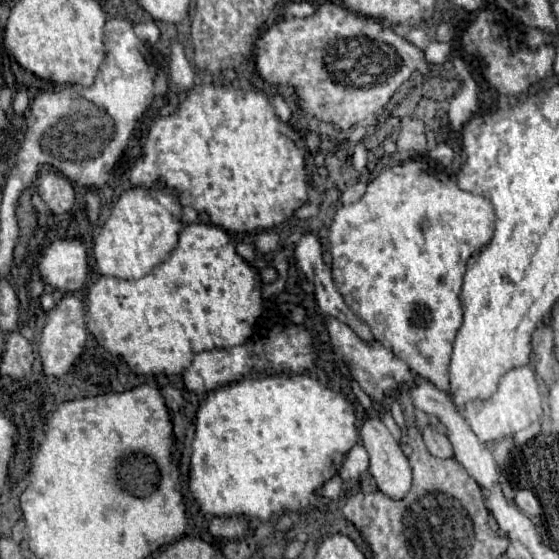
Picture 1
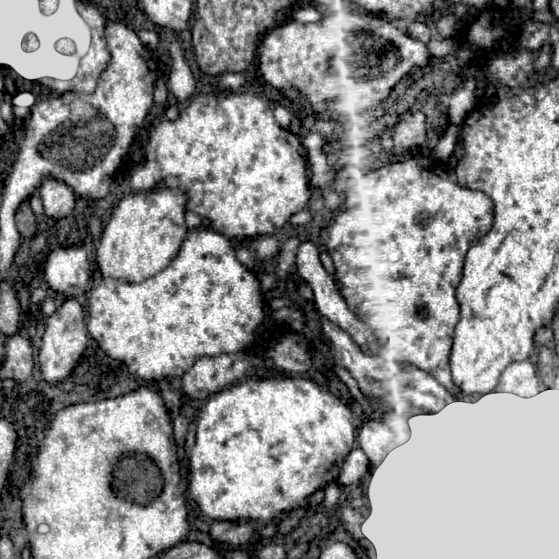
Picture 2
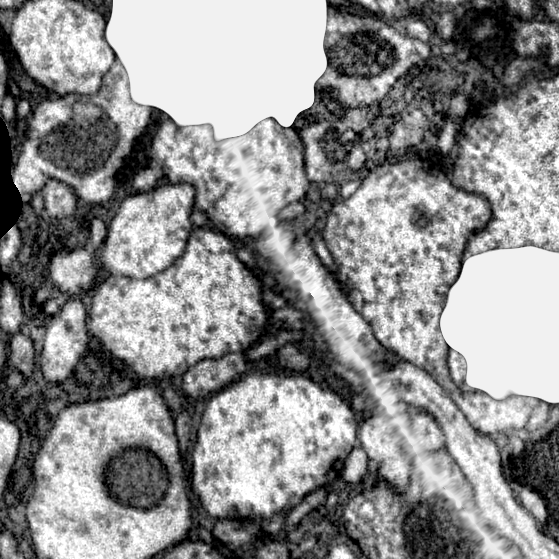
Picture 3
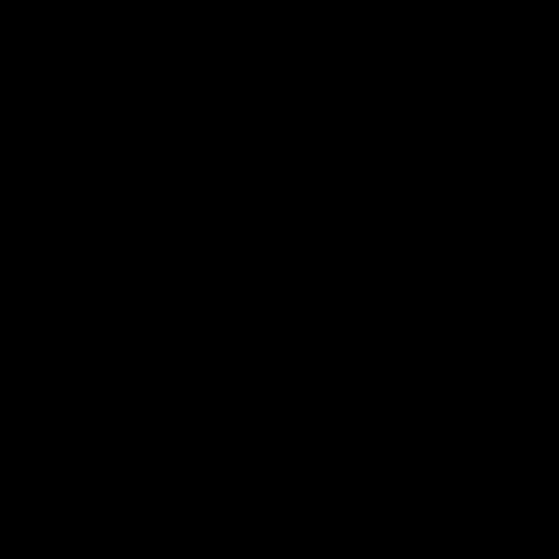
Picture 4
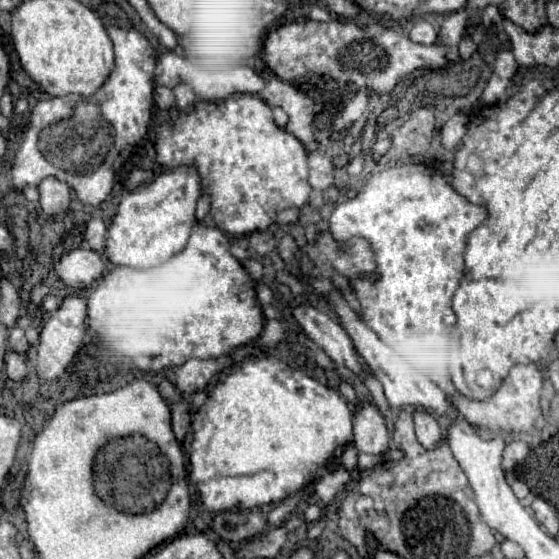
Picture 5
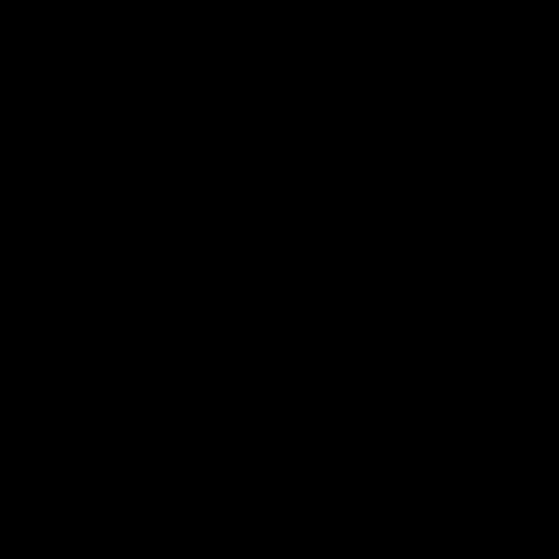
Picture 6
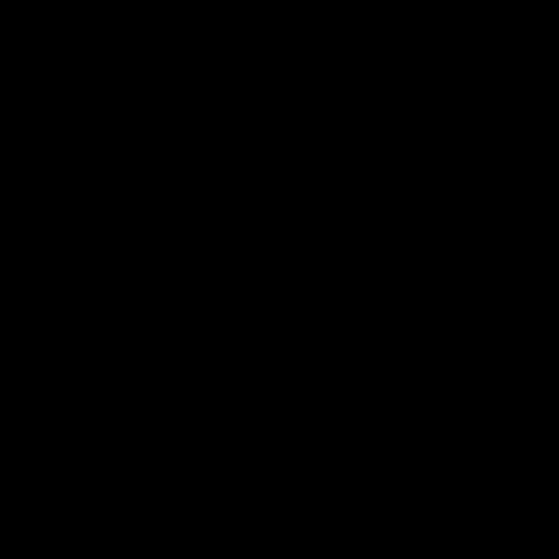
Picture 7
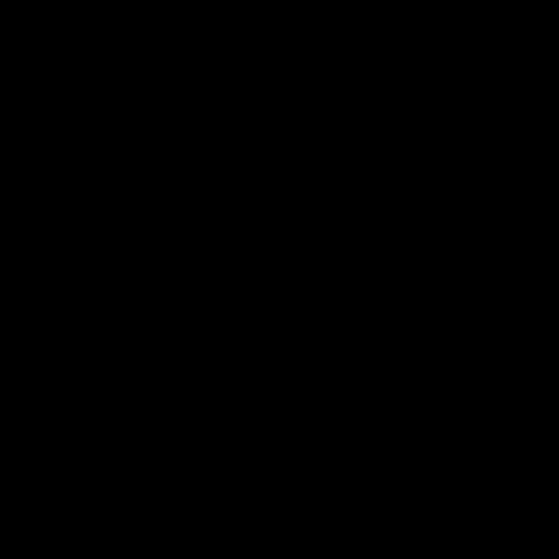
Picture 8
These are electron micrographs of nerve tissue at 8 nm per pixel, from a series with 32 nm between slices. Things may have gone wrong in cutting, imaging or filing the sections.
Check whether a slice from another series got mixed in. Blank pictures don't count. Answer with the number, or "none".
none

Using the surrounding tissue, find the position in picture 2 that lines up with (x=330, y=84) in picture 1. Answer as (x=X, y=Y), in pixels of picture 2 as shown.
(x=333, y=89)

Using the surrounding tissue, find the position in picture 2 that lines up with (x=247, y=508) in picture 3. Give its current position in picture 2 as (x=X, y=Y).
(x=244, y=509)

